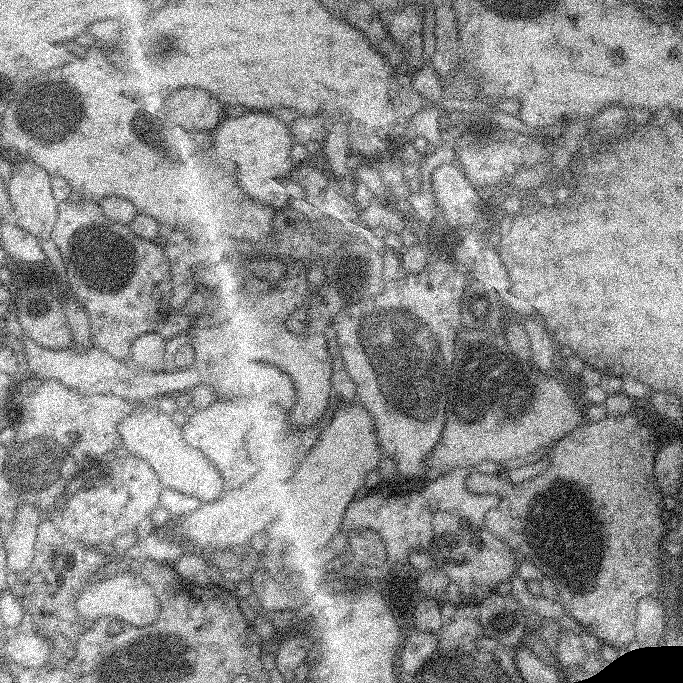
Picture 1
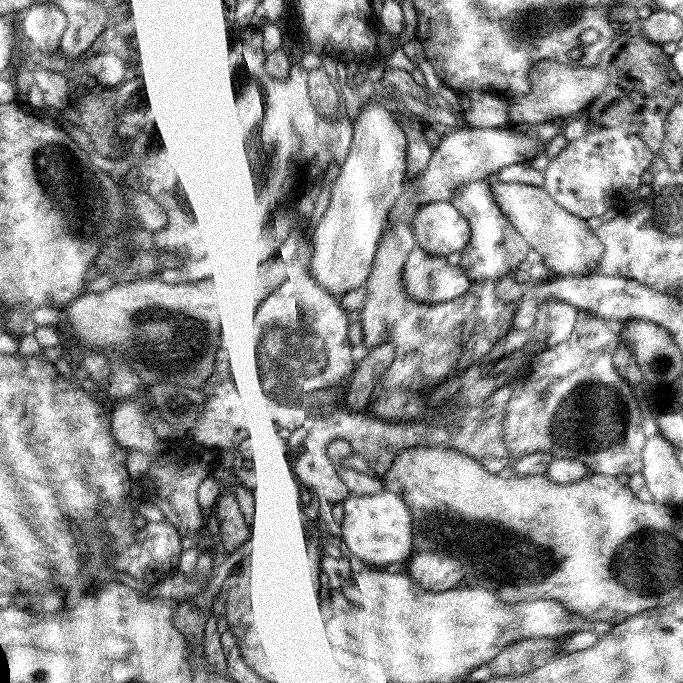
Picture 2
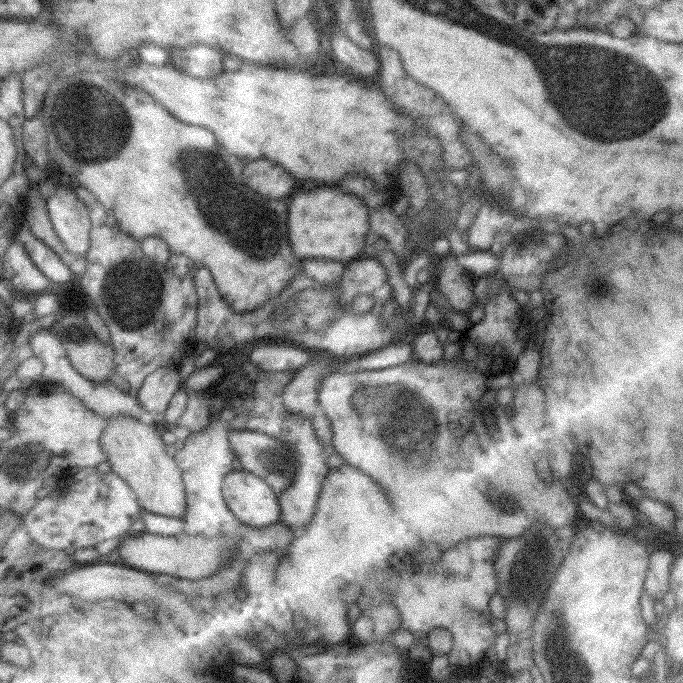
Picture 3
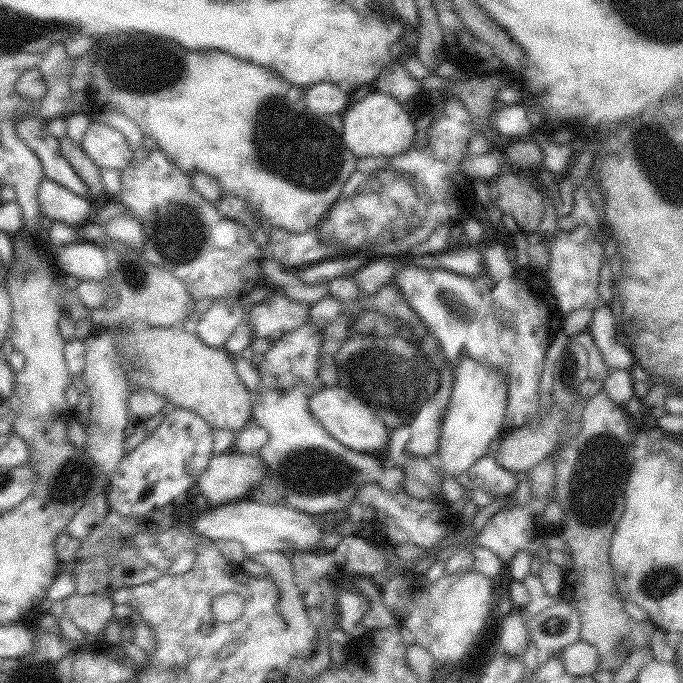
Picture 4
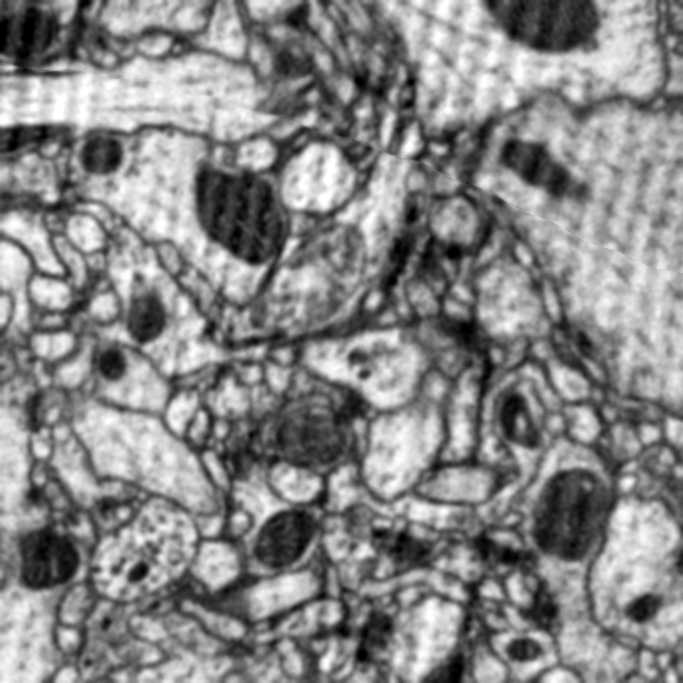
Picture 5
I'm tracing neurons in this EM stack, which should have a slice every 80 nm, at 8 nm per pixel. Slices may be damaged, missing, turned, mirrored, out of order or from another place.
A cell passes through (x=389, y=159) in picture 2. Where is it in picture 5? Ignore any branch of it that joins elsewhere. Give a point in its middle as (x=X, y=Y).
(x=404, y=439)

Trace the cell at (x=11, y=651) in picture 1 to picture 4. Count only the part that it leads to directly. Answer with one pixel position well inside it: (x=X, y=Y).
(x=92, y=614)

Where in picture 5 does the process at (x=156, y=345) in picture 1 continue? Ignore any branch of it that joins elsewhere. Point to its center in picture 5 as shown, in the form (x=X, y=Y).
(x=182, y=408)

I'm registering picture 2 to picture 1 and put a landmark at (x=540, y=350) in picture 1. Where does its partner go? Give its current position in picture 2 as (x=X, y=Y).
(x=101, y=383)

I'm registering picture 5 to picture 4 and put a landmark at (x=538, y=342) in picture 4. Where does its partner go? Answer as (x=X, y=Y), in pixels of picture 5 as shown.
(x=468, y=381)

